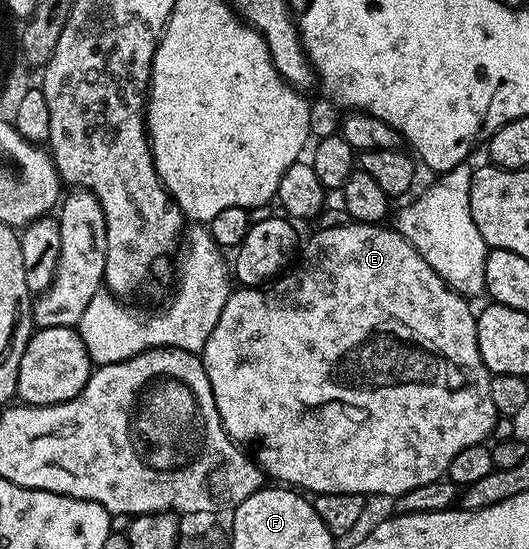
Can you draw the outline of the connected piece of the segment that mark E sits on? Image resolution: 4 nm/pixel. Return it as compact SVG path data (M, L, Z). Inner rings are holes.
M349 222L313 231L313 236L305 244L303 241L302 251L287 274L271 281L267 287L237 287L228 297L226 306L222 306L222 318L218 318L214 334L206 338L202 359L224 429L237 444L247 449L252 459L271 479L272 476L276 479L273 481L281 485L291 486L296 490L308 490L304 488L312 484L312 460L316 460L320 492L395 498L418 486L426 486L441 479L460 451L466 450L466 446L485 443L491 437L492 427L498 417L494 398L490 398L492 376L482 362L482 354L478 350L477 313L474 308L472 312L468 305L471 303L453 290L432 269L430 262L426 262L426 258L422 258L422 254L418 254L418 250L414 250L414 246L406 242L406 238L402 238L399 230L395 227L384 227L388 226Z

